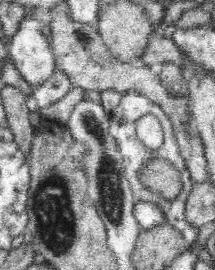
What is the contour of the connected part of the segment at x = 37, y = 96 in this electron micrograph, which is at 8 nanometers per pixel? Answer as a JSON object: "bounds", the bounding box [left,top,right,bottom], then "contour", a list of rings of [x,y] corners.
{"bounds":[27,69,72,117],"contour":[[[56,69],[45,83],[33,90],[27,97],[32,115],[36,117],[38,110],[61,100],[65,94],[69,94],[71,88],[72,84],[68,76]]]}

